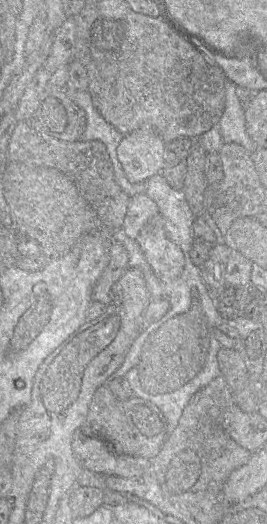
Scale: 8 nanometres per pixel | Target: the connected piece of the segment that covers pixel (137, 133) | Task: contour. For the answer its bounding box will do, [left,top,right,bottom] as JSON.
[117,125,166,183]

